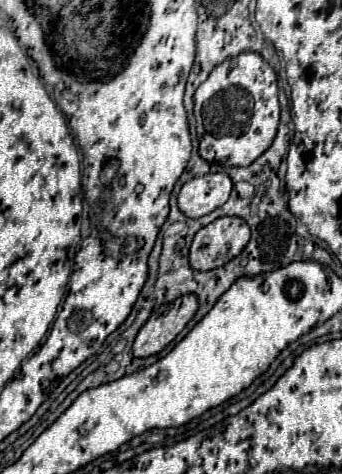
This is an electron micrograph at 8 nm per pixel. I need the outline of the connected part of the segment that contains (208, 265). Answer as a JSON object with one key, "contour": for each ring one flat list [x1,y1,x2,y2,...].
{"contour":[[221,216,195,234,189,248,189,264,193,270,219,268,235,258,247,242,247,222,237,216]]}

